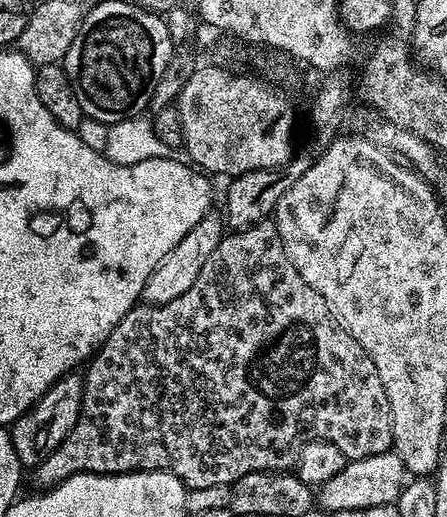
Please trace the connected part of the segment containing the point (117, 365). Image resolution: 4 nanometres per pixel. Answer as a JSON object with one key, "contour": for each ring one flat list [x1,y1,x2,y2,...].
{"contour":[[263,221,253,223,242,231,231,230,223,234,220,245,216,245,216,249,212,249,212,257,204,261,204,269,200,269,200,277,196,277,194,287,188,289,188,293,176,297,176,301,136,305,114,326,112,333,102,342,85,368,82,408,76,425,68,437,60,441,58,448,48,453,48,457,44,457,44,461,33,468,32,475,38,489,49,489,58,483,65,483,68,477,83,473,125,475,132,471,166,471,169,475,175,475,189,490,208,489,209,486,225,487,248,473,289,468,289,463,291,466,296,459,296,445,305,439,332,441,332,445,336,445,336,449,340,449,348,461,391,450,394,446,394,430,390,420,388,393,384,393,384,381,380,381,380,373,376,373,372,361,363,353,362,346,339,323,328,301,324,301,324,297,316,293,316,289,312,289,312,285,308,285,308,281,304,281,304,277,300,277,300,273,290,264,277,227,273,222]]}

